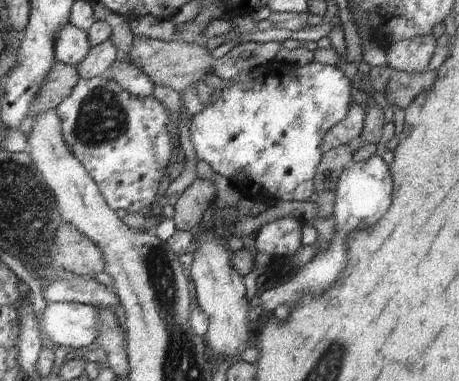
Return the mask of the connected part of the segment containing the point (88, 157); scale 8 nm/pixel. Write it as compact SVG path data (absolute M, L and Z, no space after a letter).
M100 76L89 80L80 78L72 88L72 93L55 110L61 121L61 132L66 145L96 182L106 203L114 211L124 209L128 212L140 212L143 207L158 200L158 185L166 173L166 167L170 165L172 150L178 143L169 130L171 119L167 108L153 93L141 98L128 93L114 80Z

